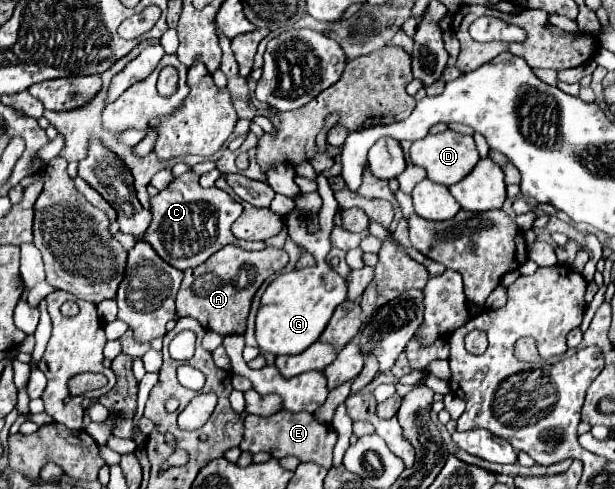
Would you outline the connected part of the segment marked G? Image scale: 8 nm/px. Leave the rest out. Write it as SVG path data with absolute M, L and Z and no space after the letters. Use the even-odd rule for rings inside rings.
M322 173L317 174L316 182L323 202L318 213L320 228L317 232L320 233L308 231L306 220L298 210L289 212L285 219L290 238L312 254L317 263L315 267L305 267L305 269L295 269L291 273L283 273L275 281L271 281L261 297L261 307L257 313L255 335L257 335L259 349L275 353L275 355L305 351L311 343L315 343L319 339L319 335L325 329L325 323L329 323L335 307L341 301L345 301L345 281L341 275L337 275L329 267L325 260L331 249L330 234L334 226L338 203L327 178Z

